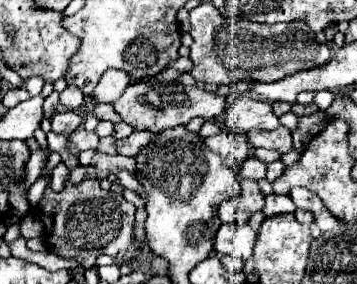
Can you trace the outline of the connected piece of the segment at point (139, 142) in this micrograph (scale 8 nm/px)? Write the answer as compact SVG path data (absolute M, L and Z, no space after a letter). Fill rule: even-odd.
M134 131L130 137L116 141L116 147L118 147L118 153L120 153L120 155L136 157L136 153L138 153L144 145L148 145L150 141L154 141L154 135L152 135L150 131Z

